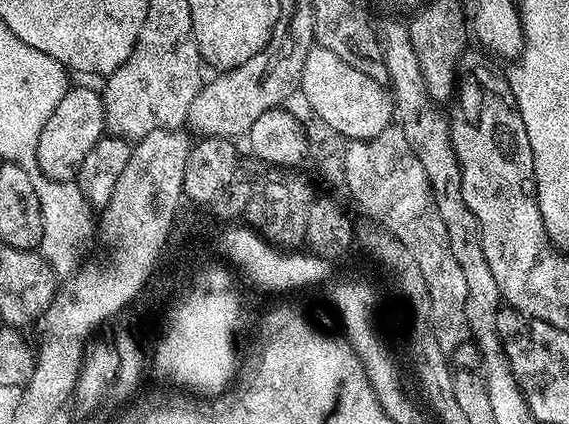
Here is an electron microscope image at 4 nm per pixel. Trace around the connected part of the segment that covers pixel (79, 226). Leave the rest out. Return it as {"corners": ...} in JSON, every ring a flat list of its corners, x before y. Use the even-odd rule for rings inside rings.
{"corners":[[41,175,35,178,35,192,38,194,39,209,42,212,39,254,51,265,57,278,71,278,79,264,78,249,94,233,93,220,91,223,86,215,84,194,77,182,48,179]]}

